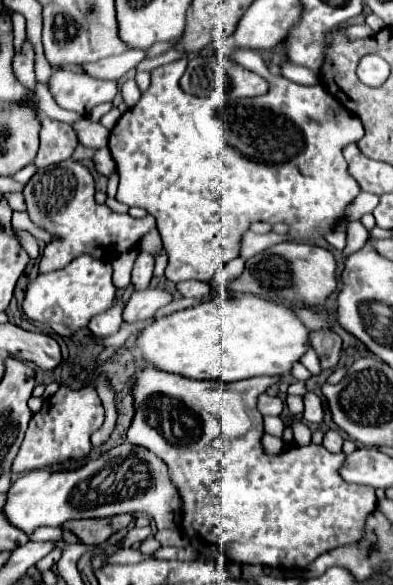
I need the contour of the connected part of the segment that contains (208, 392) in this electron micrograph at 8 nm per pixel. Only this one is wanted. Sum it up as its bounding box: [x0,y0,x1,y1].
[128,367,376,567]

